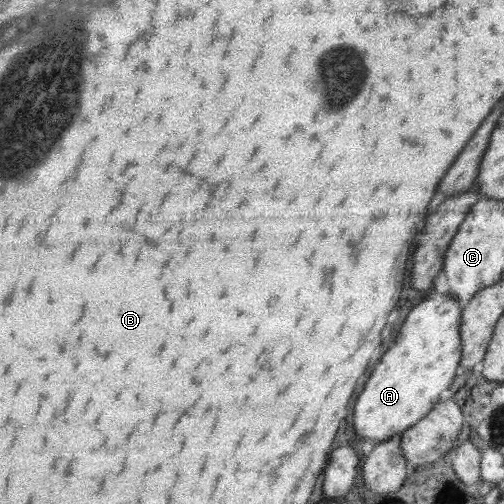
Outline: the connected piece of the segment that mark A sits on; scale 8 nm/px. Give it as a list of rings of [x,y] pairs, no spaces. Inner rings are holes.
[[[429,290],[427,296],[407,313],[394,338],[393,346],[383,352],[377,364],[373,364],[373,372],[369,372],[369,380],[365,382],[363,390],[359,392],[353,404],[353,420],[355,420],[353,430],[357,438],[370,440],[375,445],[407,430],[439,402],[441,390],[445,390],[456,376],[456,368],[460,364],[459,326],[461,326],[460,314],[463,305],[454,300],[453,295],[449,293],[437,294],[434,290],[431,291]]]

